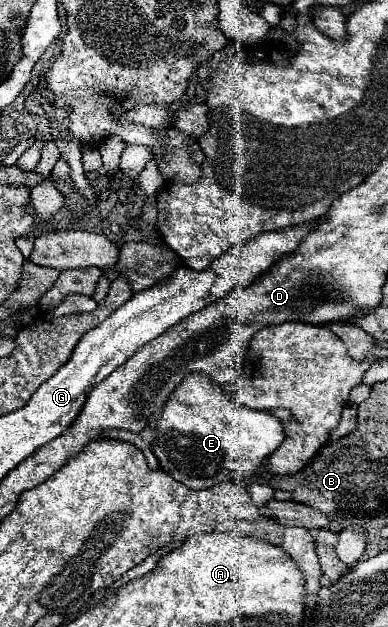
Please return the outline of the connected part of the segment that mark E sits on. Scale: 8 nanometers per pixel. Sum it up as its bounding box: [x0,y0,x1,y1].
[152,371,284,489]

